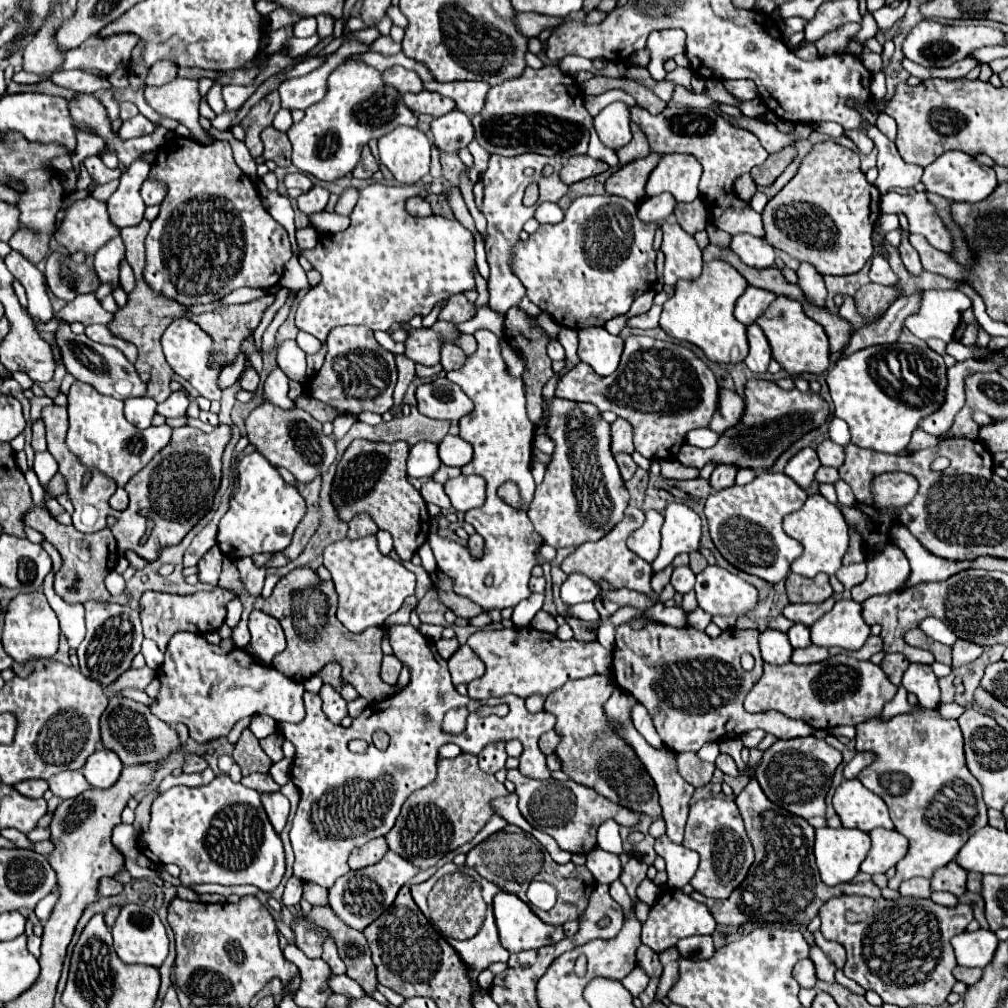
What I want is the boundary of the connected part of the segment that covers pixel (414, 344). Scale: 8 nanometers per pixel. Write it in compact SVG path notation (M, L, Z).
M437 321L431 329L411 329L411 325L403 325L409 331L409 337L405 341L405 355L421 365L437 365L441 343L453 341L459 333L455 331L453 323Z

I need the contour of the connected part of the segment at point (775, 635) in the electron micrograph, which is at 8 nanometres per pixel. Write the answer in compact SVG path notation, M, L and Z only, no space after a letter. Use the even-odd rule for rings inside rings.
M765 629L759 633L759 649L761 649L763 661L773 665L789 663L793 653L793 647L789 645L789 639L785 637L785 633L773 631L773 629Z

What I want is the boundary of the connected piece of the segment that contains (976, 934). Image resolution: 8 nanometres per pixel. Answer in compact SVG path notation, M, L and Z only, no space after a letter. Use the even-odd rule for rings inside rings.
M977 929L973 933L963 931L951 939L951 945L955 949L957 965L961 967L985 967L999 945L995 933L989 933L987 929Z

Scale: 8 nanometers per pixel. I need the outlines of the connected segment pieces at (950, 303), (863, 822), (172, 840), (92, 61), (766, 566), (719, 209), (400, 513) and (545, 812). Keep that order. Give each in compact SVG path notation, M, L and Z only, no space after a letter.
M959 289L925 291L921 301L921 313L907 317L905 327L919 339L937 337L949 343L957 325L961 323L963 311L969 307L971 299L967 299Z
M859 779L843 781L833 795L833 809L841 819L843 827L861 829L865 833L883 827L893 829L885 801L865 789Z
M219 775L209 785L203 785L203 787L177 785L161 793L151 807L149 845L147 845L147 833L143 837L145 841L141 847L145 849L149 859L159 861L161 865L175 863L181 869L181 883L185 887L197 885L197 883L217 883L227 887L255 885L257 889L271 893L281 883L285 873L283 843L267 819L259 793L241 783L233 783L229 775Z
M117 35L101 41L101 37L89 37L81 49L69 51L63 59L58 71L67 69L101 69L113 73L117 67L127 67L133 47L137 45L137 37Z
M761 471L751 483L739 487L733 485L729 489L721 489L709 495L707 503L705 503L705 517L707 517L707 525L709 525L709 533L711 539L715 543L715 547L719 549L719 553L737 569L757 575L759 579L765 579L767 583L779 583L781 579L787 577L789 573L789 565L801 555L801 543L797 543L795 539L791 539L789 535L785 535L781 523L783 517L801 509L803 503L807 499L807 493L799 489L799 485L787 477L785 473L771 473L771 471Z
M631 107L631 121L641 127L645 133L651 151L655 153L687 153L693 155L701 167L701 183L699 191L711 205L711 217L713 225L729 235L737 233L749 233L755 237L763 237L763 223L761 215L749 207L749 203L741 201L733 193L733 183L743 173L749 173L753 167L761 165L767 159L767 151L759 143L759 139L743 129L731 127L727 121L723 121L719 115L715 115L709 109L677 109L667 107L665 113L651 115L649 111L641 107Z
M357 439L347 447L337 465L339 477L335 479L331 493L333 505L343 521L349 521L355 513L373 515L377 527L393 535L395 551L403 561L409 561L417 553L417 549L427 541L431 525L425 501L421 499L419 491L407 481L407 455L409 445L403 441L387 445Z
M517 769L507 771L507 779L515 783L521 815L531 825L537 825L537 829L549 833L557 841L557 845L569 853L587 855L589 851L593 851L597 847L597 829L607 819L613 819L623 827L635 827L641 821L639 813L635 813L627 807L621 807L621 805L597 795L593 789L583 787L571 779L567 779L567 781L555 781L555 779L535 781L535 779L523 777Z

